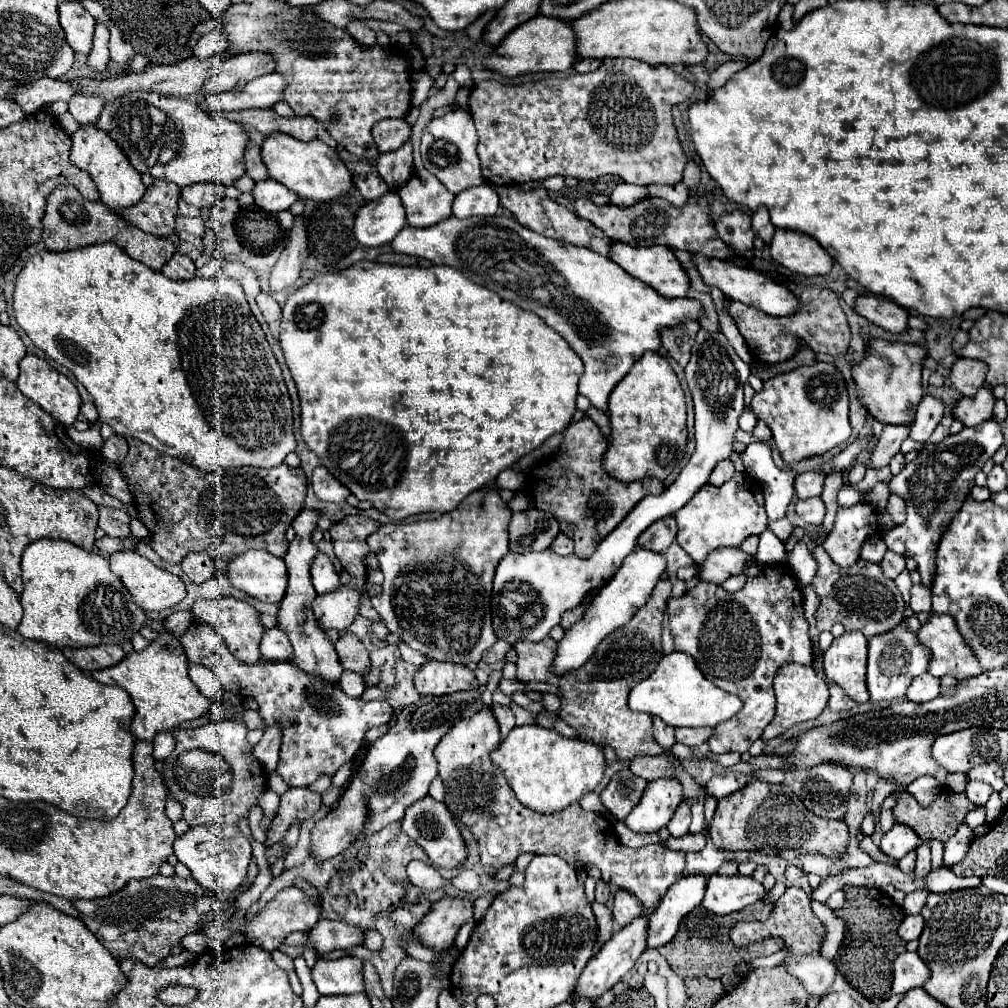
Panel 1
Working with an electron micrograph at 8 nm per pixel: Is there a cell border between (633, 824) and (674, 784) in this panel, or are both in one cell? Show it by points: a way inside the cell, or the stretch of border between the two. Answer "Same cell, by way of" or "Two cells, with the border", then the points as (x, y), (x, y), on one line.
Same cell, by way of (656, 799)

